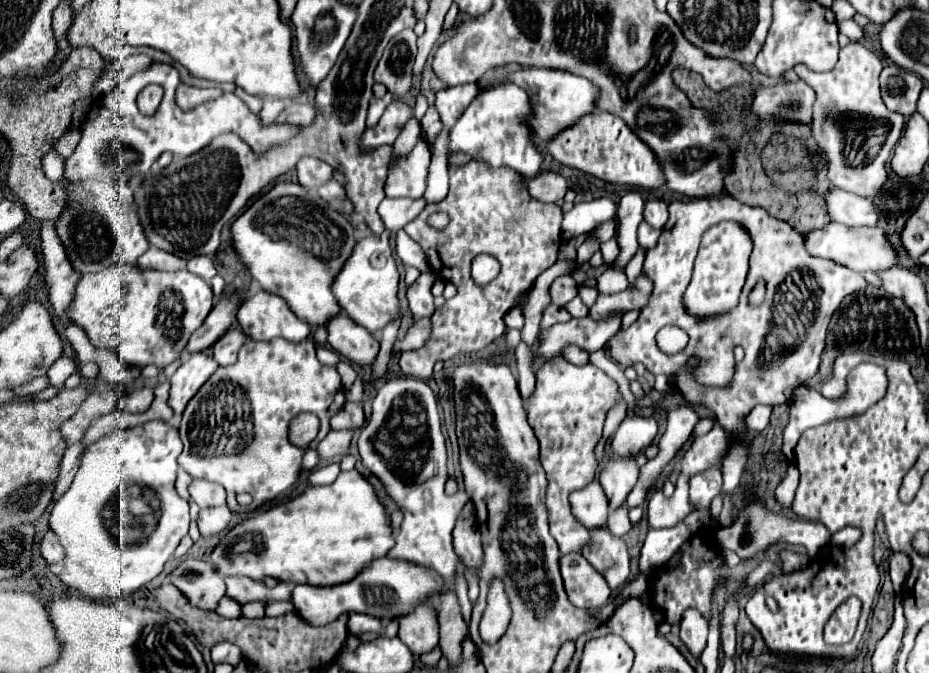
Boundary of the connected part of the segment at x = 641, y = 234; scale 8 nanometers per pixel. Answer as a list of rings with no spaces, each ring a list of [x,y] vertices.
[[[640,222],[640,226],[638,226],[638,242],[640,242],[640,246],[644,250],[654,248],[656,242],[658,242],[658,238],[660,238],[660,230],[658,228],[652,228],[650,224]]]

